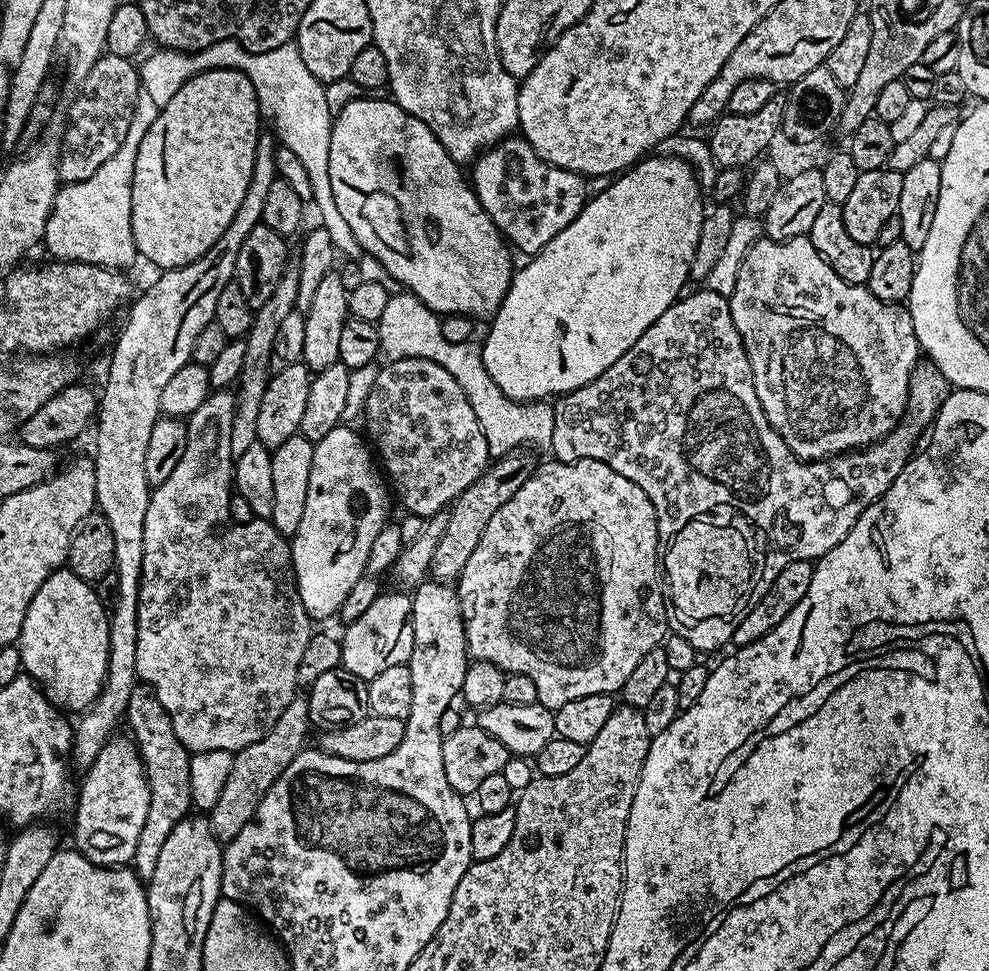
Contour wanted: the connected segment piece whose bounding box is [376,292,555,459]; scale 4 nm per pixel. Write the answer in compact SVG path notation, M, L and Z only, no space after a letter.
M409 292L389 295L385 312L377 323L381 353L388 360L426 358L437 362L453 375L470 400L478 424L486 437L489 455L496 459L521 446L533 446L537 451L549 451L553 444L555 407L546 400L516 401L509 398L490 378L484 366L483 345L475 339L447 342L443 337L441 317Z

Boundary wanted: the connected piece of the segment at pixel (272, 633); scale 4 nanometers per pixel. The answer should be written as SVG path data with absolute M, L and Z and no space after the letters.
M212 390L202 406L198 410L194 410L191 416L187 417L186 423L188 426L188 437L186 438L186 450L182 453L182 458L178 462L178 467L170 474L170 478L166 478L166 482L162 482L162 486L152 489L152 497L146 506L146 531L142 537L142 558L146 562L144 576L140 579L140 593L138 594L138 662L136 663L136 675L143 683L152 687L154 694L158 698L158 702L162 702L162 706L166 710L166 714L170 714L172 725L174 726L174 734L178 734L178 742L182 742L182 746L186 746L189 753L209 752L210 750L226 750L233 754L240 751L241 748L250 746L254 742L258 742L264 735L269 732L274 726L274 722L278 722L278 714L282 714L282 710L286 710L286 706L290 706L290 702L297 699L298 685L298 662L302 662L302 654L306 650L306 642L310 642L310 638L314 635L314 621L309 616L307 610L302 606L302 598L298 594L298 586L296 585L296 571L292 565L292 546L285 536L275 528L271 519L268 518L253 518L248 524L236 524L232 520L230 514L230 498L234 495L234 457L230 450L230 426L234 422L234 410L236 409L236 397L224 390Z

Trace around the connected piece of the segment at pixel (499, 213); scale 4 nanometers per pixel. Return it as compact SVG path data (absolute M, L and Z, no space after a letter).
M516 134L481 152L471 168L470 187L476 191L478 202L482 202L494 226L517 253L535 254L543 250L578 218L590 199L585 177L547 164L527 140Z

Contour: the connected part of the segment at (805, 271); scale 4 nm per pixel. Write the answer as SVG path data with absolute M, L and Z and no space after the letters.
M799 236L793 240L769 240L762 238L750 246L746 258L742 258L742 266L738 270L738 282L734 282L732 295L728 297L730 314L733 316L734 326L744 340L745 352L752 361L753 378L756 392L760 396L760 404L768 414L768 421L786 442L786 446L799 459L806 461L826 460L833 456L847 454L853 450L863 450L870 444L877 444L886 434L895 430L897 424L904 419L908 410L908 387L910 378L918 361L921 359L920 343L914 334L914 322L910 318L907 307L897 306L895 303L880 300L868 291L862 284L851 284L838 274L814 250L811 240L807 236Z

